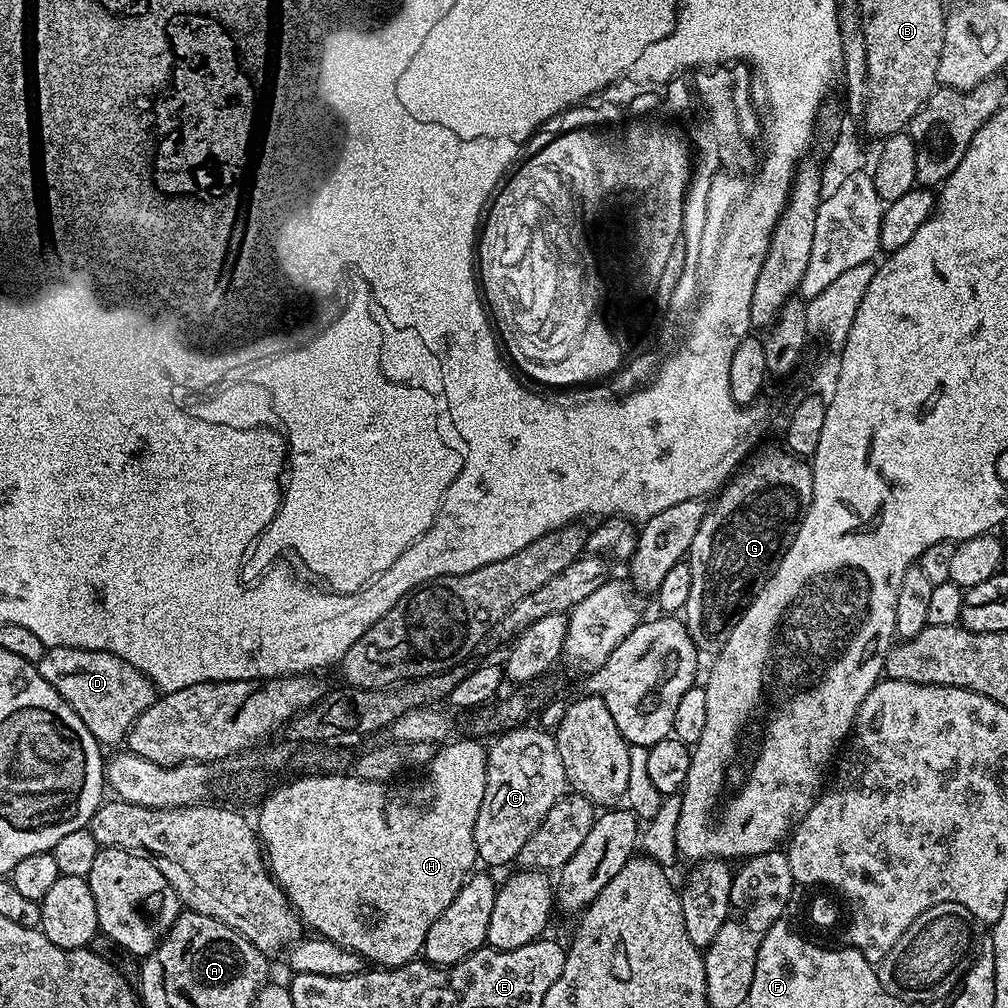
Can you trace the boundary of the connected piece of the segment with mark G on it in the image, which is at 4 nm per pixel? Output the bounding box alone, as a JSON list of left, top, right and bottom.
[682,448,812,653]

